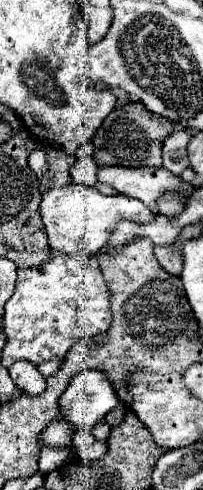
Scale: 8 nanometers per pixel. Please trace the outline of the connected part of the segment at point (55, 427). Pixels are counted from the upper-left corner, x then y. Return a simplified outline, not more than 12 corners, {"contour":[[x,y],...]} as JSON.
{"contour":[[50,421],[40,433],[42,447],[66,447],[72,429],[64,421]]}

